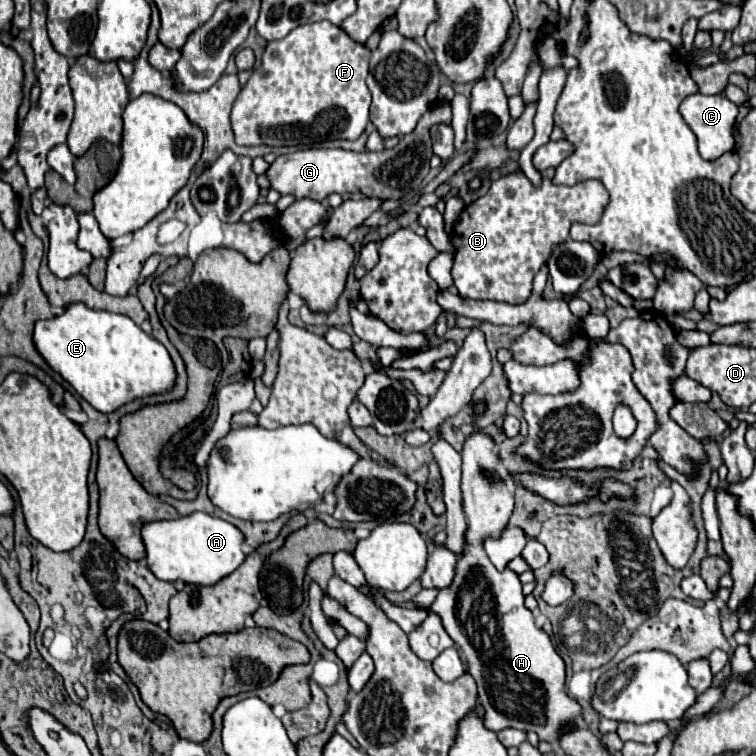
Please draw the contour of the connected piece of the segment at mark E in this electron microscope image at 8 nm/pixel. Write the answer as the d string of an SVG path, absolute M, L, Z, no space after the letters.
M83 302L67 304L63 314L51 320L39 320L33 342L45 362L99 412L113 412L135 398L161 394L175 380L173 362L163 344L145 334L131 318L93 310Z

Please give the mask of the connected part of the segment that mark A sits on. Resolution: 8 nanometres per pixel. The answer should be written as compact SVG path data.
M193 512L175 520L147 522L141 528L141 538L147 552L147 566L159 580L181 580L185 584L211 586L223 576L231 574L245 560L245 540L241 532L233 524L209 516L207 512Z

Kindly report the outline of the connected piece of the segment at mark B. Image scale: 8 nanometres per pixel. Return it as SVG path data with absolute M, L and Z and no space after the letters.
M521 172L501 176L495 180L485 196L477 202L465 206L459 216L459 222L453 228L451 240L455 246L455 264L453 264L453 282L459 290L459 296L473 300L497 300L507 304L523 304L533 290L533 276L551 256L555 244L565 242L569 236L569 226L573 222L595 224L607 206L609 194L597 180L585 180L575 186L555 186L551 180L545 180L541 188L535 188Z

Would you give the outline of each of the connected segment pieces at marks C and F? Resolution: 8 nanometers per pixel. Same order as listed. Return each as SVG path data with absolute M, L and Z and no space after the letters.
M691 94L687 96L681 106L679 106L679 112L681 116L685 118L685 122L689 124L689 128L693 130L693 134L697 136L697 142L699 142L699 154L705 158L705 160L715 160L719 158L721 154L725 152L731 152L733 150L733 122L735 122L735 116L737 116L737 106L721 96L721 94L715 94L715 96L705 96L705 94Z
M329 20L303 24L283 40L265 46L261 66L241 88L231 126L241 146L295 146L311 148L325 140L357 140L369 122L371 94L365 86L369 48L351 40Z

